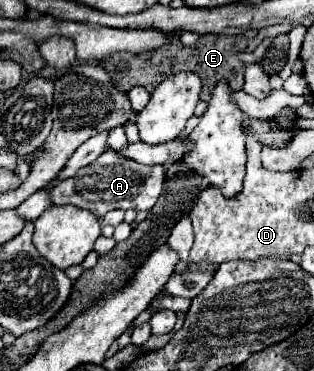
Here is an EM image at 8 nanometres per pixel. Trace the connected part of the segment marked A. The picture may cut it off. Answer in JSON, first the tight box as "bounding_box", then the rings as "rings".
{"bounding_box":[50,155,166,217],"rings":[[[118,155],[116,165],[100,165],[98,161],[82,167],[72,179],[64,179],[50,189],[50,199],[54,205],[76,205],[92,211],[96,217],[106,215],[112,209],[138,209],[148,211],[154,207],[158,195],[162,193],[166,169],[162,165],[140,165],[132,159]]]}

